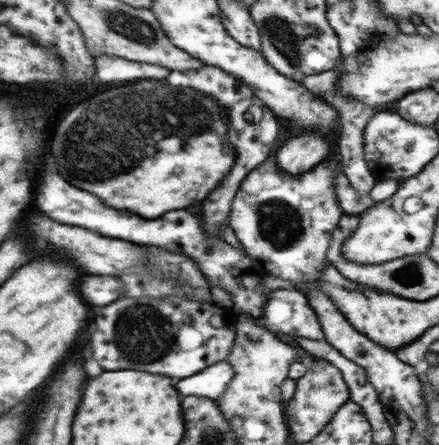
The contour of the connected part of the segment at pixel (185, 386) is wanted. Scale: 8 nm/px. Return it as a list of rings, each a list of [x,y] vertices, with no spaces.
[[[227,360],[203,369],[197,375],[181,379],[177,383],[177,391],[181,395],[203,395],[209,399],[217,399],[227,391],[227,385],[233,377],[233,367],[229,367]]]

